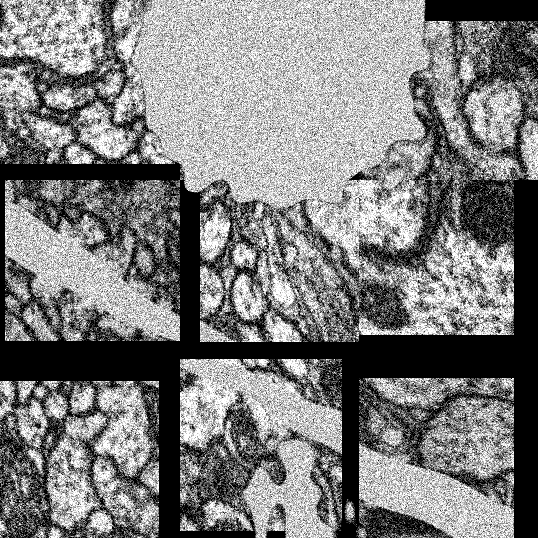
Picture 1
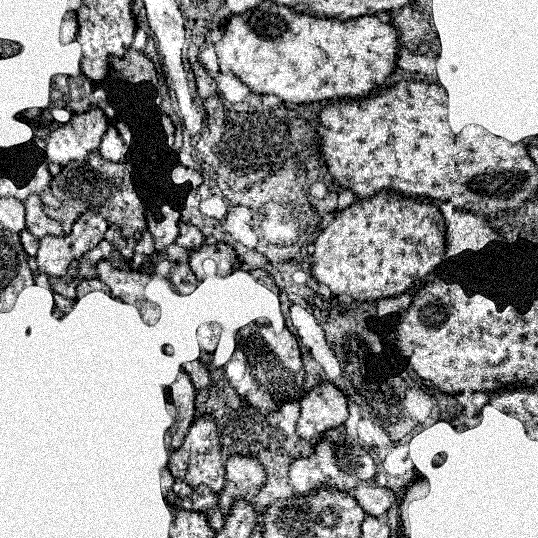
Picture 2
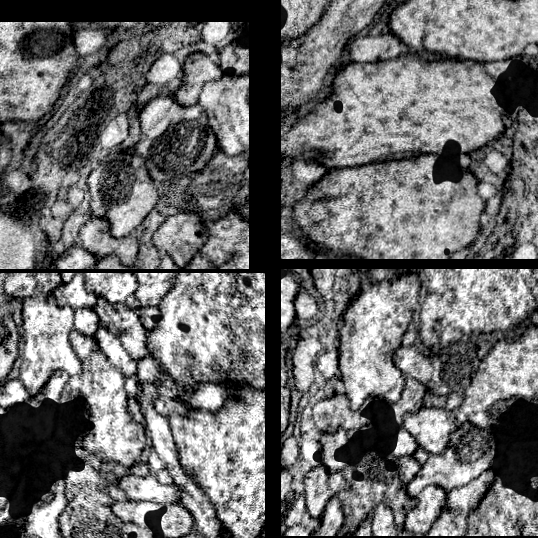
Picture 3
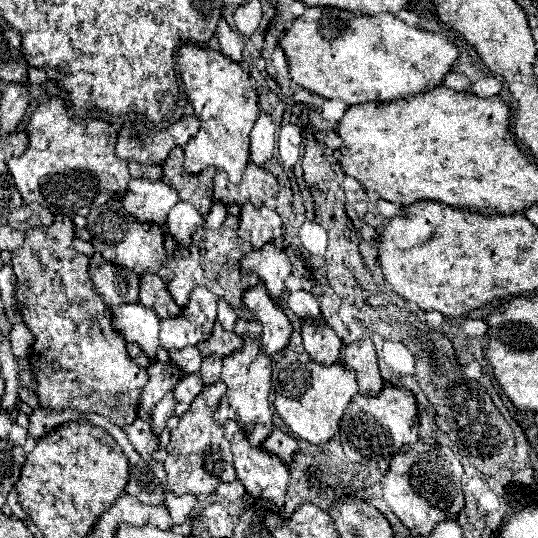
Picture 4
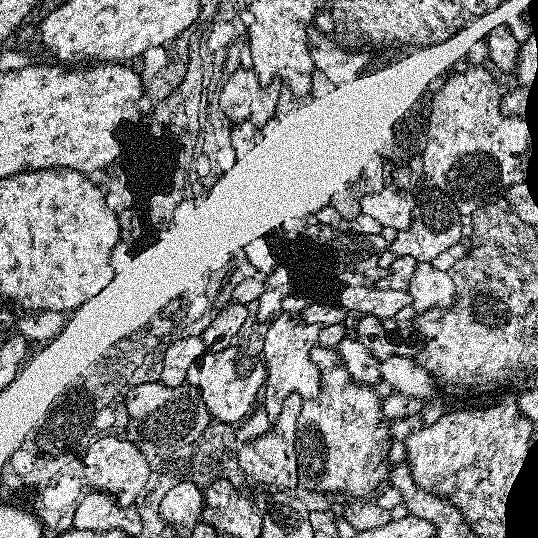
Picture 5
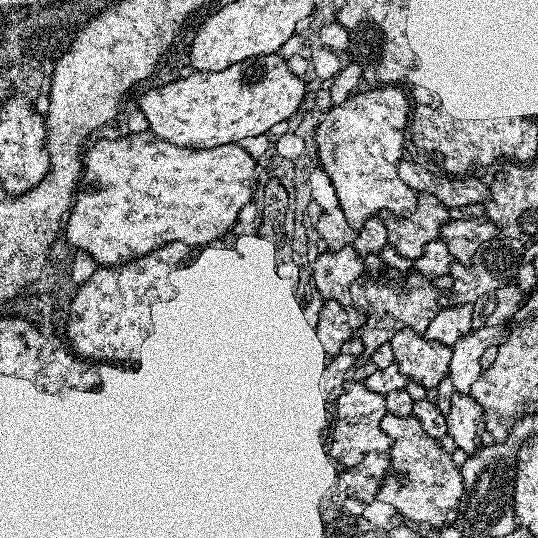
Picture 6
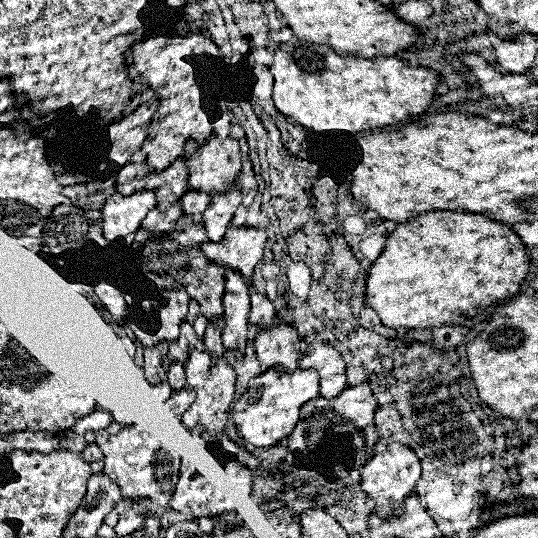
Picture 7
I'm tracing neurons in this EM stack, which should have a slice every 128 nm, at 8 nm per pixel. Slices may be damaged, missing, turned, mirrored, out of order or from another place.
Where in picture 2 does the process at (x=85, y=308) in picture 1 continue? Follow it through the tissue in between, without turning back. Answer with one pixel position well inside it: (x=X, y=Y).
(x=57, y=251)

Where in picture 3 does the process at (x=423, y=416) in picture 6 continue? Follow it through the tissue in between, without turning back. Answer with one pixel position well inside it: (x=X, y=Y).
(x=111, y=349)

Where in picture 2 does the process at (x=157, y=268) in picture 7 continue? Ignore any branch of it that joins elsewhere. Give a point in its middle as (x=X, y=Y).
(x=112, y=189)

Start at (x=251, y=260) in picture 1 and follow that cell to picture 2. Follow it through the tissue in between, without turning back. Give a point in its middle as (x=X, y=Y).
(x=191, y=238)

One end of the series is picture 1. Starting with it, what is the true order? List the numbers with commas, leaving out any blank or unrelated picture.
1, 6, 4, 3, 5, 7, 2

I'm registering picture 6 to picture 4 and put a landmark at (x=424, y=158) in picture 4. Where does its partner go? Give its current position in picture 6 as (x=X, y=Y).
(x=165, y=199)

